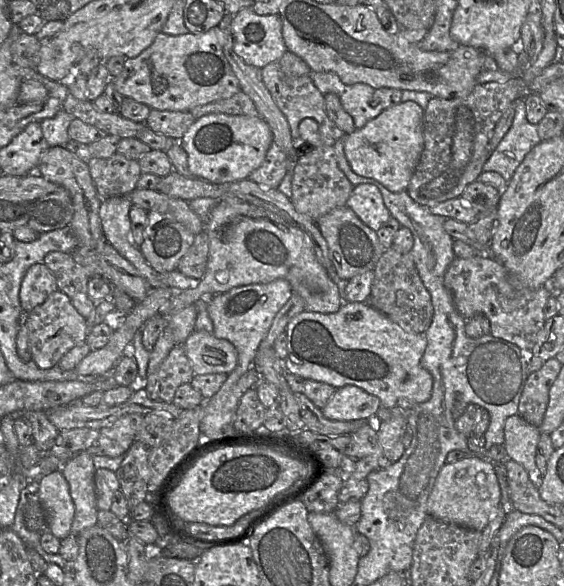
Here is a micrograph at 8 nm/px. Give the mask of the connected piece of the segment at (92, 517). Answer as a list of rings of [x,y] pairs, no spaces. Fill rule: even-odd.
[[[82,451],[73,456],[59,470],[67,480],[75,506],[71,534],[78,536],[97,524],[97,496],[95,488],[94,455]]]

